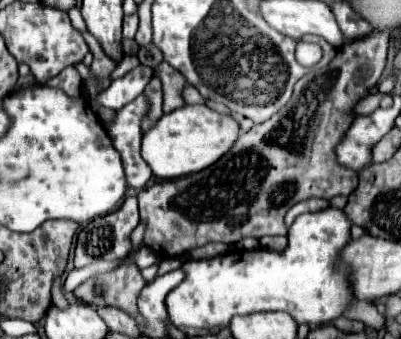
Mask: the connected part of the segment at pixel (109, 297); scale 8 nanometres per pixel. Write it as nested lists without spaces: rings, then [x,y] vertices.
[[[124,262],[120,268],[108,274],[100,274],[74,290],[74,296],[92,306],[120,306],[136,318],[136,294],[144,288],[146,280],[132,262]]]

